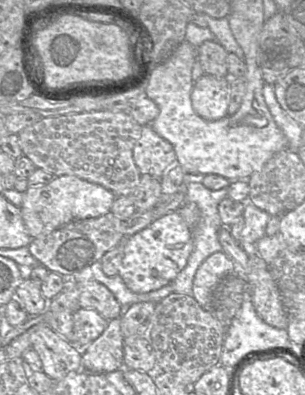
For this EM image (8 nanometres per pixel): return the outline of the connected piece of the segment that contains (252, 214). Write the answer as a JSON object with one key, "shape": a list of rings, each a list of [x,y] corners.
{"shape":[[[248,198],[242,204],[245,224],[240,236],[240,245],[249,256],[256,254],[255,243],[266,236],[266,226],[271,216],[254,206]]]}

